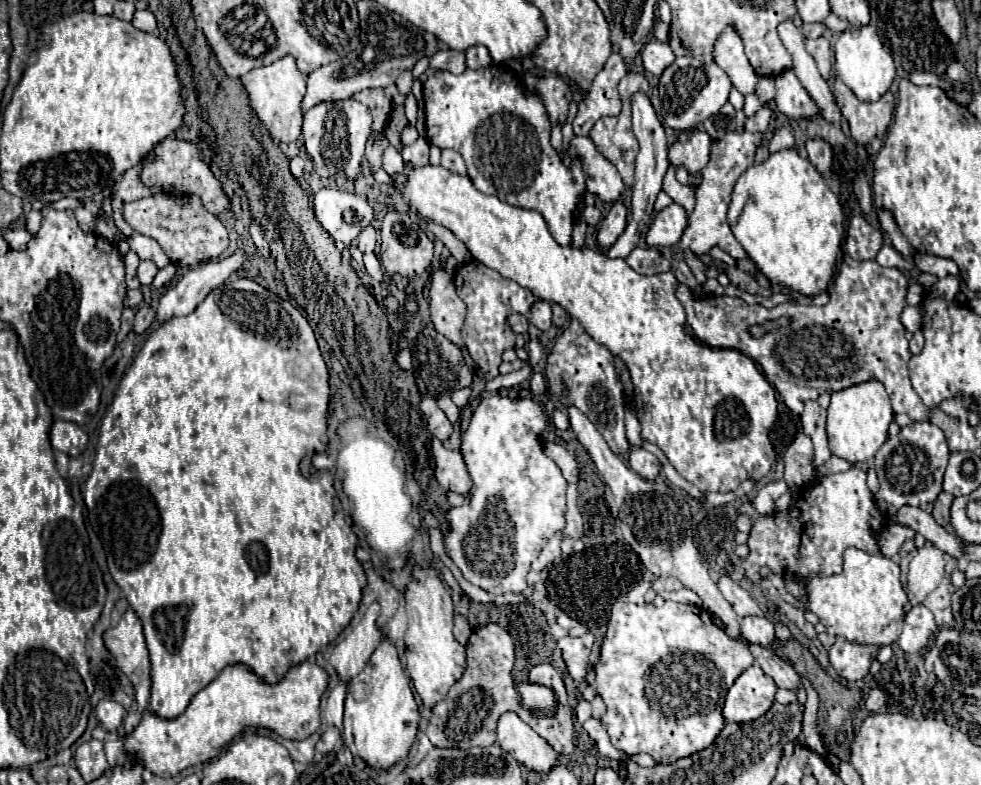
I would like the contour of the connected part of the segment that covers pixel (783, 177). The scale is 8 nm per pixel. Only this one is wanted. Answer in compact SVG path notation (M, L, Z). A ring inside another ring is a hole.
M779 150L741 174L731 196L727 222L737 242L769 280L805 296L827 290L845 234L843 210L825 178L797 150Z

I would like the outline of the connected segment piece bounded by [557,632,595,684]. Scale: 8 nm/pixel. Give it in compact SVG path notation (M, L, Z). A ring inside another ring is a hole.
M591 632L583 634L583 636L565 636L557 642L557 646L563 652L563 660L567 664L567 670L571 674L571 678L575 680L575 684L579 684L585 678L587 672L587 664L589 664L589 654L593 648L593 640L595 636Z

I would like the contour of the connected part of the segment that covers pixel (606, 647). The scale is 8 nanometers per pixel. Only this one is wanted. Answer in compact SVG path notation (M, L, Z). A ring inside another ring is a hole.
M617 600L611 608L607 634L601 646L601 658L595 666L597 694L607 706L601 724L611 744L633 756L651 754L659 764L671 764L679 758L705 750L723 728L723 702L737 676L753 664L747 644L731 640L713 622L711 614L699 606L687 606L667 600L661 608L645 602L643 606Z

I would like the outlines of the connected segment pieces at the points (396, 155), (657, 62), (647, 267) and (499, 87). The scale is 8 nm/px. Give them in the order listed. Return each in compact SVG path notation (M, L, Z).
M387 146L385 148L385 152L383 152L383 170L387 172L387 174L393 174L393 172L397 172L397 168L401 168L401 164L403 164L403 158L401 158L401 152L395 148L395 146Z
M647 42L643 52L641 52L641 58L643 58L643 66L647 72L655 74L655 76L661 76L661 72L673 64L675 60L675 54L671 50L669 44L663 44L663 42Z
M635 248L629 254L627 264L635 272L645 274L645 276L661 274L661 272L667 272L669 270L669 260L657 248Z
M491 64L479 70L465 70L459 76L445 70L431 72L429 78L423 82L423 98L429 144L457 150L463 156L467 174L479 192L497 196L511 206L539 212L545 218L555 242L561 246L569 246L577 220L577 208L581 196L587 190L585 168L581 158L573 158L571 164L565 166L557 150L551 146L551 122L545 106L541 104L541 96L537 92L525 90L519 82L519 76L505 64Z

